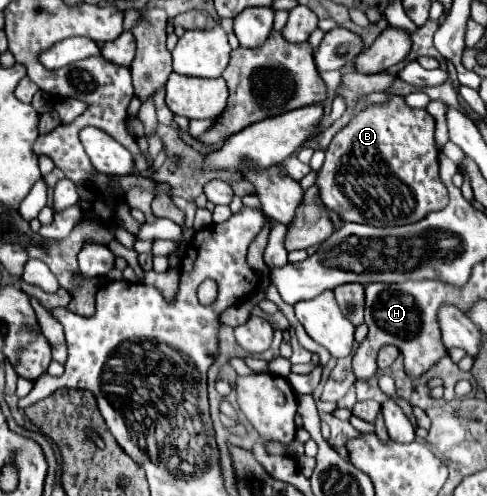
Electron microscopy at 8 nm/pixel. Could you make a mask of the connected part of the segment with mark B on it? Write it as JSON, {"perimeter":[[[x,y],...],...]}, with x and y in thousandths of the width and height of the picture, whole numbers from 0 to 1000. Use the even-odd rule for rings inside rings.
{"perimeter":[[[805,194],[789,214],[764,214],[735,226],[723,246],[686,274],[669,302],[669,327],[653,347],[649,371],[665,415],[690,427],[706,448],[760,456],[850,452],[920,411],[920,387],[899,347],[899,310],[903,302],[891,286],[891,238],[875,222],[838,218],[825,194]]]}

